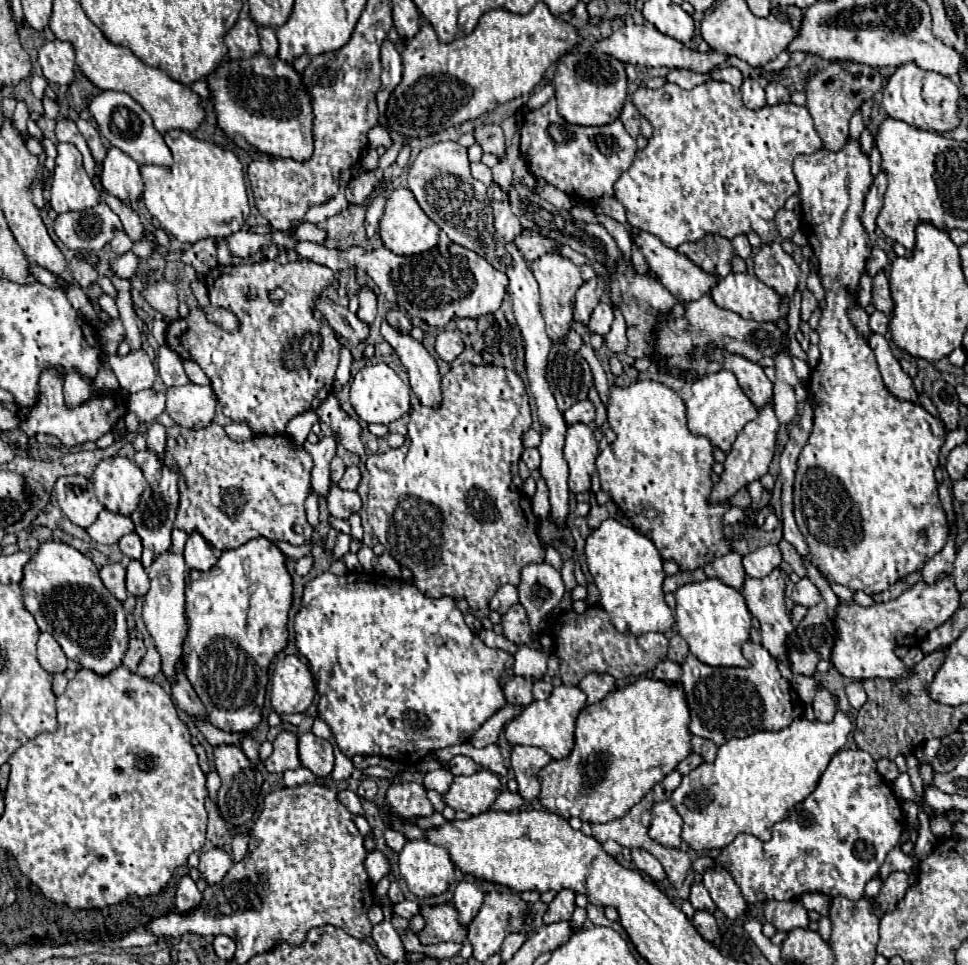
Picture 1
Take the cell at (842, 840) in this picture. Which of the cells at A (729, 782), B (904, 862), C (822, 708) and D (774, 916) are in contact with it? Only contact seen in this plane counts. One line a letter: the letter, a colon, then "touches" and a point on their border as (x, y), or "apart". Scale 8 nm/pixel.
A: touches (786, 813)
B: touches (885, 858)
C: apart
D: touches (781, 900)

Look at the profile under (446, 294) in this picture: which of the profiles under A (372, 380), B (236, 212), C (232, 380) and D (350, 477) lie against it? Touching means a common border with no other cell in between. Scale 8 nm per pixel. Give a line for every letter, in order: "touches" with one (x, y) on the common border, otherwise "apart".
A: apart
B: touches (235, 232)
C: touches (319, 264)
D: apart

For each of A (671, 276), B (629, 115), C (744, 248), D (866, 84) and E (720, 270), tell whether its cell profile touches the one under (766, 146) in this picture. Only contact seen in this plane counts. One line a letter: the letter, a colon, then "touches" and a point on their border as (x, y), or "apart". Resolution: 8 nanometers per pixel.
A: touches (659, 239)
B: touches (635, 106)
C: touches (738, 235)
D: touches (814, 126)
E: touches (703, 238)

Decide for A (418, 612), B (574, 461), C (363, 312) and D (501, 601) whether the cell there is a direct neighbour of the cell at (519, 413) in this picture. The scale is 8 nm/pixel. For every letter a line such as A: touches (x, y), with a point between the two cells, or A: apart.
A: touches (429, 594)
B: apart
C: apart
D: touches (498, 589)

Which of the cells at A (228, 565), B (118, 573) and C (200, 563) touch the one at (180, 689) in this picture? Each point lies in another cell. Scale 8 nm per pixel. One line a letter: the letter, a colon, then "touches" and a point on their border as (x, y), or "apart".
A: touches (194, 688)
B: apart
C: apart

